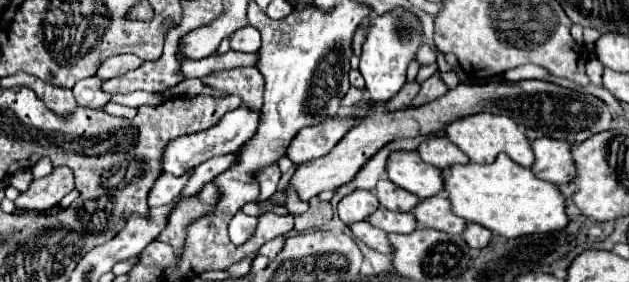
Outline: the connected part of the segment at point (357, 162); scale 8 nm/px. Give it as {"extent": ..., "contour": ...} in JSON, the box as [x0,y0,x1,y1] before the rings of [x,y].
{"extent":[243,81,613,215],"contour":[[[491,81],[491,83],[483,83],[483,85],[457,85],[455,89],[447,91],[443,97],[439,97],[427,105],[407,107],[407,109],[395,111],[395,113],[377,111],[377,113],[365,117],[363,121],[359,121],[355,125],[355,129],[351,129],[351,133],[347,133],[347,137],[343,137],[343,141],[339,141],[339,145],[335,145],[335,149],[331,149],[331,153],[327,153],[315,161],[297,165],[295,173],[285,189],[277,191],[267,201],[247,203],[247,205],[243,205],[243,209],[247,209],[247,215],[259,215],[261,211],[265,211],[271,205],[285,205],[289,187],[295,189],[295,193],[301,201],[309,201],[311,197],[319,195],[325,189],[335,189],[335,187],[351,181],[355,177],[355,173],[365,165],[365,161],[369,157],[373,157],[377,153],[377,149],[381,149],[385,143],[399,139],[399,137],[431,135],[431,133],[443,131],[443,127],[447,123],[451,123],[453,119],[481,113],[481,111],[507,115],[521,127],[531,127],[533,131],[543,133],[545,137],[563,139],[569,143],[581,143],[595,133],[607,131],[607,129],[611,129],[611,121],[613,121],[611,109],[599,97],[585,95],[581,91],[567,89],[567,87],[549,83],[549,81],[517,81],[517,83]]]}

